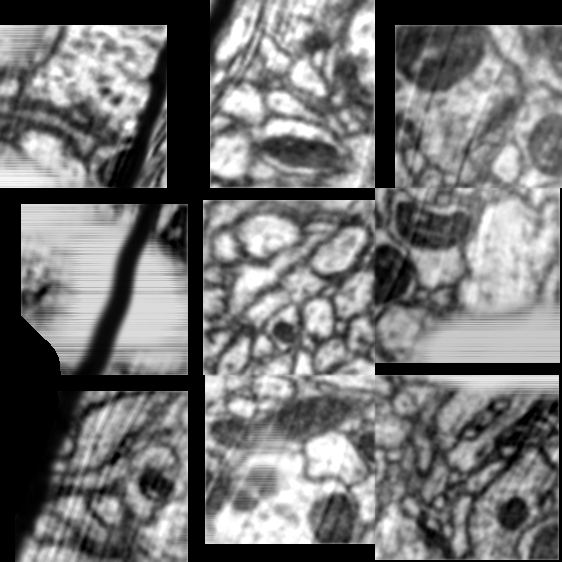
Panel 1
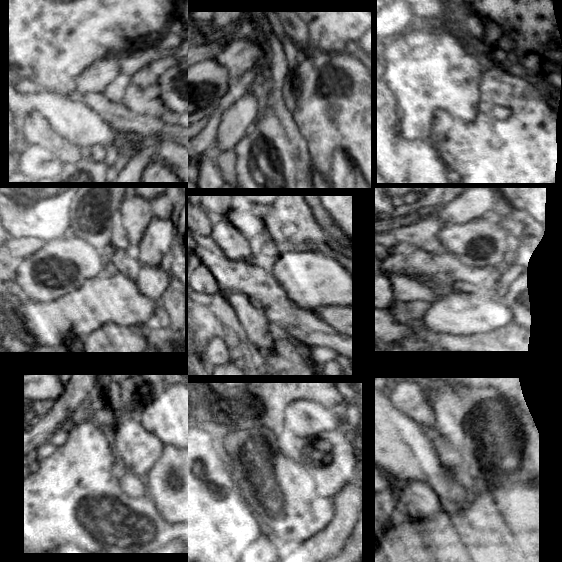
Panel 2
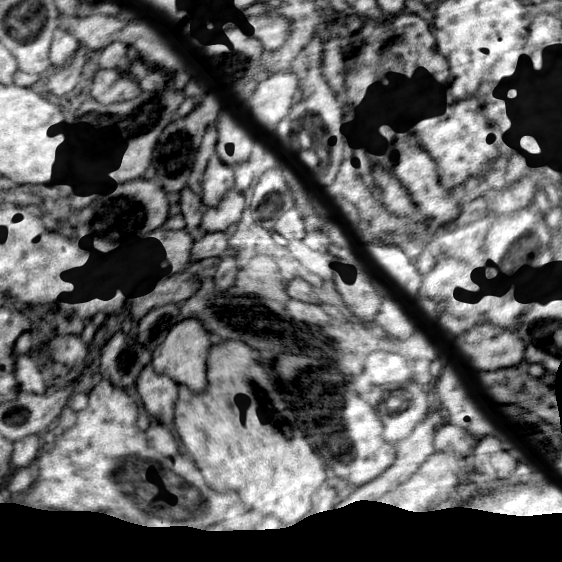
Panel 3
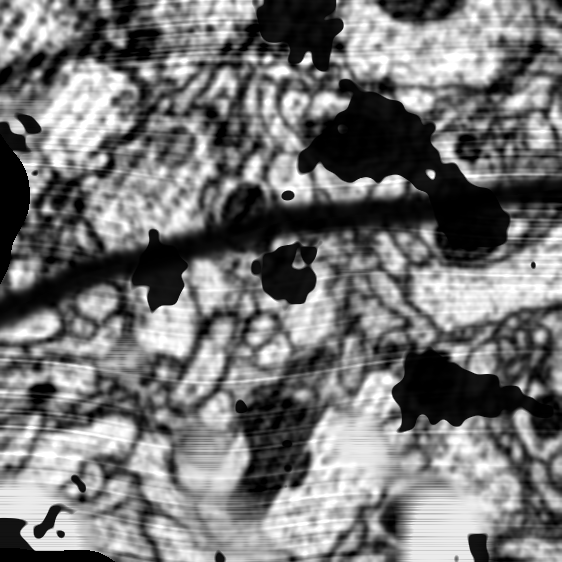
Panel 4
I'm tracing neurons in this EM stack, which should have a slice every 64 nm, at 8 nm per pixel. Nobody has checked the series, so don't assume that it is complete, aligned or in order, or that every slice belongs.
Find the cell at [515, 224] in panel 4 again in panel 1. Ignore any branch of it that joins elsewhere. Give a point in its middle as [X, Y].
[444, 297]

